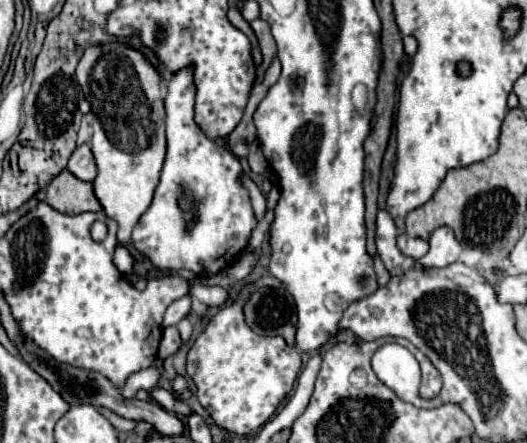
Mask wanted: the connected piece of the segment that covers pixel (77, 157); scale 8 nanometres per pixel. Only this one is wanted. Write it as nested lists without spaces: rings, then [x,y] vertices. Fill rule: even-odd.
[[[88,143],[76,147],[76,151],[72,153],[72,157],[68,161],[68,171],[82,181],[94,181],[96,161],[94,161],[94,155],[92,155],[92,149]]]

